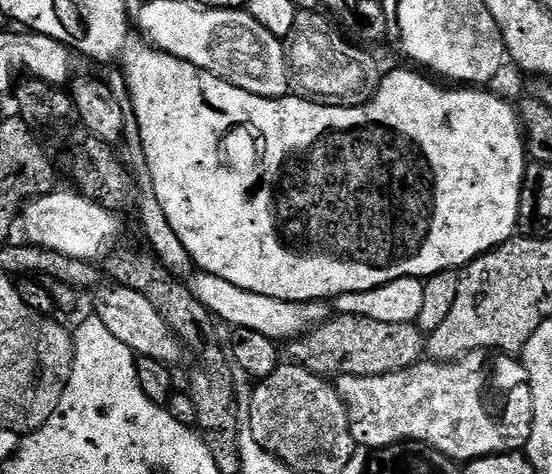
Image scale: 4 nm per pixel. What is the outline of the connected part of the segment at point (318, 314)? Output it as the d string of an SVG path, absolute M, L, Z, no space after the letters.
M199 271L197 275L192 281L196 298L200 298L204 307L223 325L230 324L231 329L256 330L264 334L264 338L272 338L275 342L291 342L325 323L332 316L331 305L326 302L293 304L280 298L268 298L264 294L252 294L252 290L240 290L240 286L232 286L232 282L224 282L224 278L216 274Z

